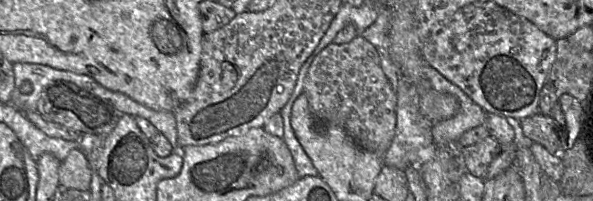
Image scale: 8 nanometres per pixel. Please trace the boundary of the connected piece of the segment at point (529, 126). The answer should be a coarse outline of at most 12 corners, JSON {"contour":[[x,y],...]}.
{"contour":[[550,115],[520,120],[524,136],[552,154],[565,152]]}

